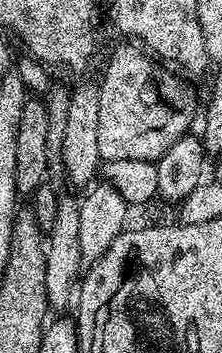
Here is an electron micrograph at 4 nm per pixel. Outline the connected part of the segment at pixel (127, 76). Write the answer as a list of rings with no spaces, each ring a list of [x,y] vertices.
[[[134,44],[128,45],[132,46],[118,46],[115,48],[114,55],[110,58],[110,64],[106,68],[106,75],[103,76],[102,82],[100,81],[98,86],[98,95],[100,96],[100,129],[98,135],[100,156],[103,163],[112,160],[144,160],[145,162],[157,163],[158,158],[164,156],[164,152],[168,152],[168,148],[172,148],[172,144],[176,144],[176,140],[180,140],[191,129],[190,121],[194,118],[194,98],[190,95],[189,88],[180,79],[164,70],[157,70],[154,67],[154,64],[156,64],[155,59],[145,49]]]

